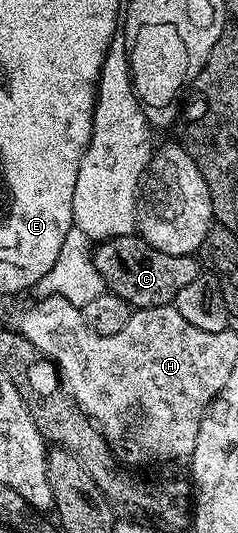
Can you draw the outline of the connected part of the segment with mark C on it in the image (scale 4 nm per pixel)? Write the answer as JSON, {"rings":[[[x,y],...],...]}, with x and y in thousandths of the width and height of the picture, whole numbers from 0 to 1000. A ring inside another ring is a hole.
{"rings":[[[580,439],[424,448],[399,460],[387,484],[391,497],[437,525],[441,542],[525,563],[559,580],[723,570],[748,544],[769,544],[794,529],[815,529],[815,522],[849,514],[845,490],[819,478],[697,477],[630,462],[630,454]]]}

